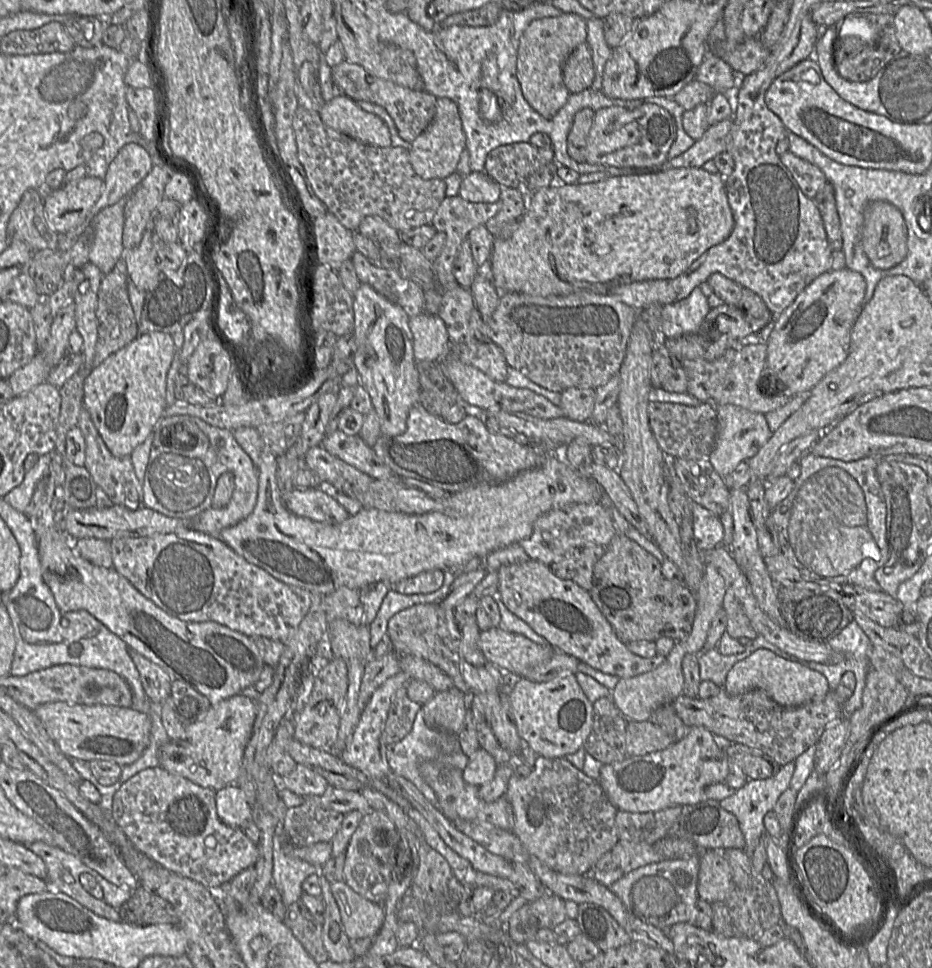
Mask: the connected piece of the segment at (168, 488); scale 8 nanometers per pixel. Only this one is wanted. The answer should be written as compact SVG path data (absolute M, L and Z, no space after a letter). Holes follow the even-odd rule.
M188 415L161 417L153 428L153 443L143 481L146 508L168 517L190 521L196 531L219 538L222 530L248 517L258 495L258 468L240 447L231 430L212 426ZM231 472L235 478L232 498L224 508L212 507L219 476Z

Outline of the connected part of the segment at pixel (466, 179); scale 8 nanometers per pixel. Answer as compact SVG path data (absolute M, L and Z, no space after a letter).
M472 171L462 178L458 195L473 203L492 203L499 201L501 190L501 186L484 171Z

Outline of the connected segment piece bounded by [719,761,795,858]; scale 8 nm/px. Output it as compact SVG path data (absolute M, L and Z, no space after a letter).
M791 761L781 766L776 775L761 780L748 780L745 785L737 789L732 796L719 801L723 809L737 818L739 828L745 840L745 847L742 850L749 855L750 858L760 837L766 834L763 818L767 812L773 810L779 796L789 787L794 768L794 761Z

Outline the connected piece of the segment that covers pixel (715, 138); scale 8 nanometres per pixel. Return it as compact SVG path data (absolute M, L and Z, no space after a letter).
M731 119L709 126L702 137L678 157L667 160L659 167L624 169L622 176L662 172L669 169L702 167L708 160L727 150L731 126Z

